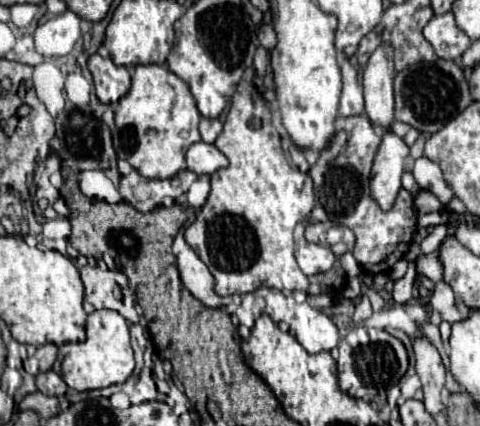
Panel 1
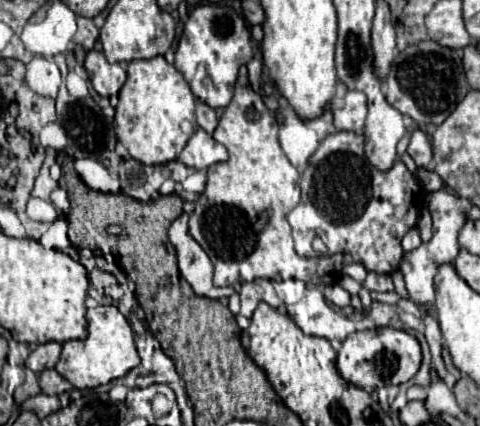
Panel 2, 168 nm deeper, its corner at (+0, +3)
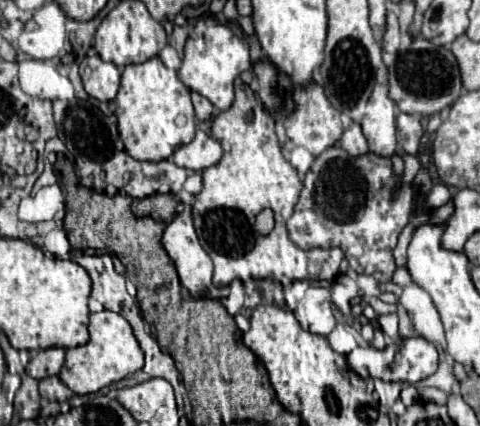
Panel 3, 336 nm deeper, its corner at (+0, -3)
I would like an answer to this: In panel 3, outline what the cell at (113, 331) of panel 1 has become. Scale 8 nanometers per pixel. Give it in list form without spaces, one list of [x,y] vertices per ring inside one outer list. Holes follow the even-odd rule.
[[[104,310],[98,314],[90,314],[90,342],[78,348],[66,350],[66,364],[60,370],[60,380],[76,394],[92,394],[100,388],[118,382],[144,366],[144,354],[134,338],[132,326],[116,312]]]

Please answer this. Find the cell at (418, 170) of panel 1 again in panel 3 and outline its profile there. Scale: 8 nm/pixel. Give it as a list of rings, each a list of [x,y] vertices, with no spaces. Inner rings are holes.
[[[398,112],[396,114],[396,128],[398,128],[398,140],[402,142],[404,152],[414,156],[418,152],[418,144],[420,144],[420,136],[422,136],[420,118],[416,118],[412,114]]]

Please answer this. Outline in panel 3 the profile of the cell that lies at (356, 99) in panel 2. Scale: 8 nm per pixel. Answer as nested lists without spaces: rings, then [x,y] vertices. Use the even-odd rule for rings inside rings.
[[[352,124],[352,126],[342,134],[340,146],[342,146],[348,154],[354,154],[354,156],[368,152],[368,142],[366,142],[366,138],[364,138],[364,134],[362,134],[362,130],[360,130],[358,124]]]

